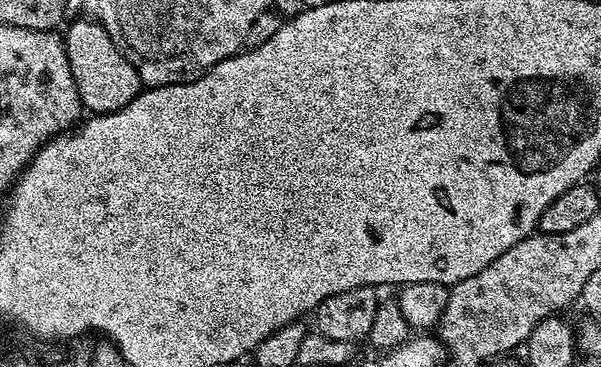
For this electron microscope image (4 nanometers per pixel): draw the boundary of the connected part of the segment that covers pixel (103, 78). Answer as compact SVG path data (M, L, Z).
M83 20L74 22L62 33L66 59L70 59L70 75L74 75L74 87L78 87L81 106L89 114L113 113L126 107L126 103L142 92L140 76L97 21Z

